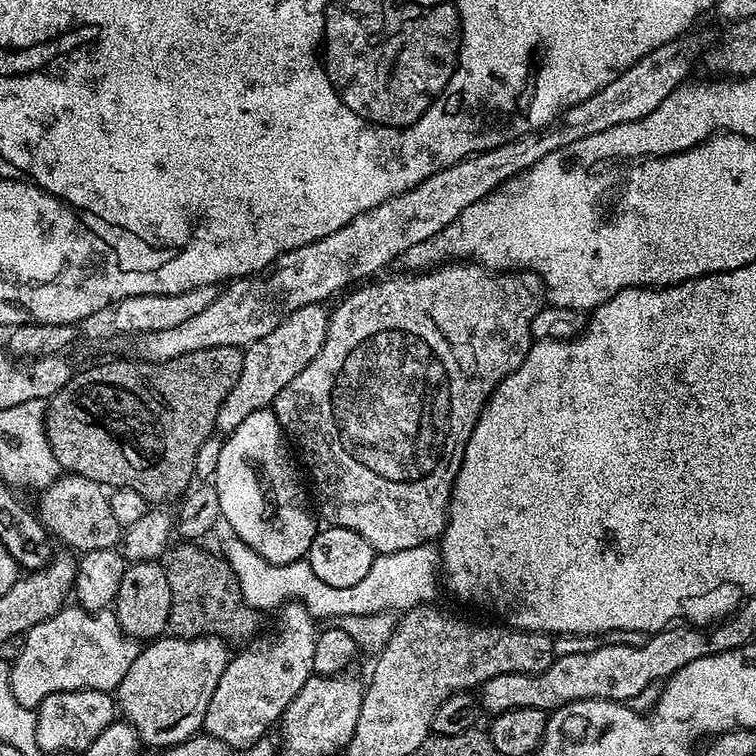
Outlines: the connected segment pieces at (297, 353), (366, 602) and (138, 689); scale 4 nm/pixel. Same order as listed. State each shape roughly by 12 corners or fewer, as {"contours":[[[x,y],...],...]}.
{"contours":[[[302,306],[243,349],[218,410],[227,434],[318,358],[329,309]],[[229,535],[222,556],[245,603],[295,598],[320,622],[432,604],[429,542],[379,553],[355,586],[326,586],[307,558],[271,564]],[[216,636],[145,643],[114,699],[141,745],[203,729]]]}

